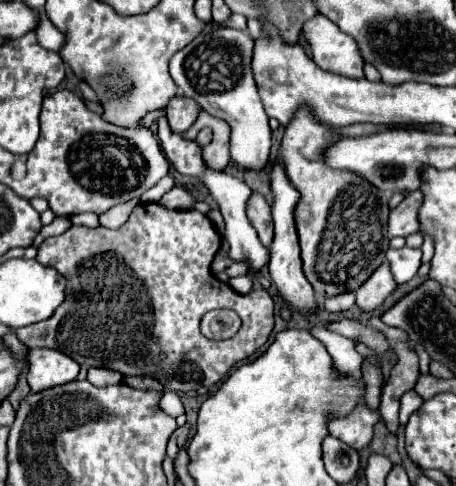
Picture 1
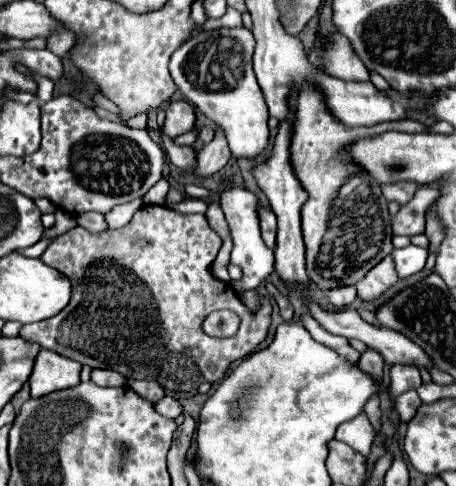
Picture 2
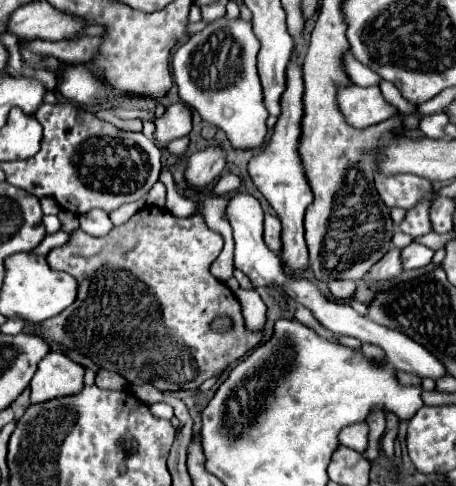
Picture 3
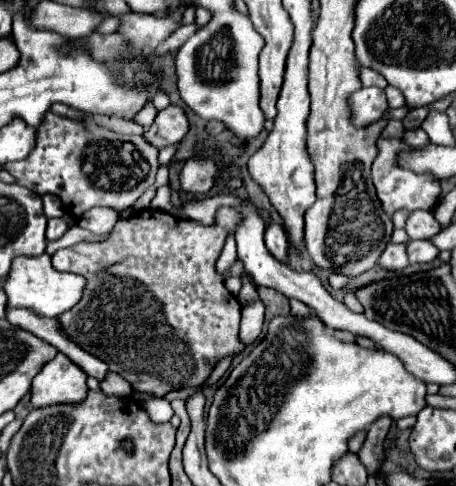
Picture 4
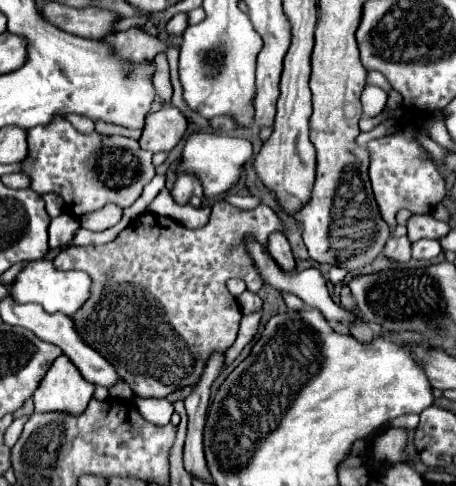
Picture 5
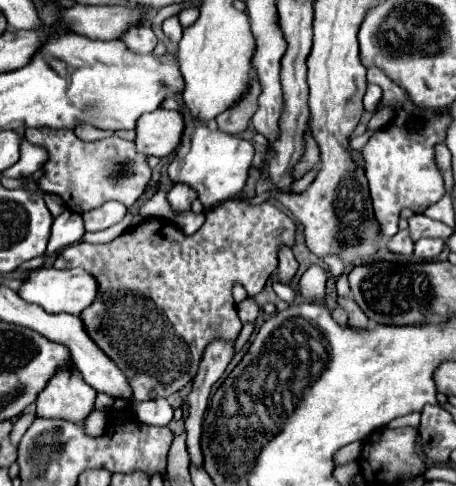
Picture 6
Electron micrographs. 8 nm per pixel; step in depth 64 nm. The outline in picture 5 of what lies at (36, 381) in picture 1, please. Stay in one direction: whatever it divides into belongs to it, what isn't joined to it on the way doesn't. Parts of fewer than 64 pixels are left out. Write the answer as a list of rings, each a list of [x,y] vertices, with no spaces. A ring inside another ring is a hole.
[[[58,356],[44,374],[44,380],[40,380],[40,388],[36,388],[32,400],[36,412],[80,414],[92,394],[94,386],[80,376],[78,368],[66,356]]]

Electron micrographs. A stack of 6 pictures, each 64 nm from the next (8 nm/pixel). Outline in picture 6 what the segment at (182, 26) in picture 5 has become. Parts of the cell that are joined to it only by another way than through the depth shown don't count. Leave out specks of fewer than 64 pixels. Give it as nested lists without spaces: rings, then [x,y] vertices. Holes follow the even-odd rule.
[[[178,14],[166,18],[164,24],[162,24],[162,30],[164,30],[164,34],[170,38],[172,44],[178,44],[180,38],[182,38],[182,30],[184,30],[182,24],[180,24],[180,20],[178,20]]]

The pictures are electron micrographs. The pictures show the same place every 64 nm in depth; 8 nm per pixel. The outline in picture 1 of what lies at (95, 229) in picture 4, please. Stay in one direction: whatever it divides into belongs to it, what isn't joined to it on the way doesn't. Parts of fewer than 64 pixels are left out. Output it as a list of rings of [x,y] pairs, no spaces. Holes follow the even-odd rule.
[[[92,212],[76,214],[76,216],[70,216],[70,222],[72,222],[72,224],[82,224],[82,226],[92,226],[92,228],[96,228],[96,226],[98,226],[98,216],[92,214]]]

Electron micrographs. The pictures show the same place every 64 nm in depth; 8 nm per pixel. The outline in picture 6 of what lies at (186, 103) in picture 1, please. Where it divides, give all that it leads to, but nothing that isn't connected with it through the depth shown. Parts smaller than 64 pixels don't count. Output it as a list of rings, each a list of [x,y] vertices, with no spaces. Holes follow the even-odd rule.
[[[162,110],[144,114],[136,126],[136,150],[146,156],[168,156],[176,150],[184,134],[184,118],[178,110]]]

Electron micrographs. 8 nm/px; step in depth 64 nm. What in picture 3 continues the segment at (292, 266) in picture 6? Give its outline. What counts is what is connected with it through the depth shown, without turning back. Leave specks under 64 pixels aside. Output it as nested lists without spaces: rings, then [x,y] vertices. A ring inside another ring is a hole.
[[[272,214],[264,216],[264,242],[276,254],[282,248],[282,242],[280,242],[280,220],[276,216],[272,216]]]

